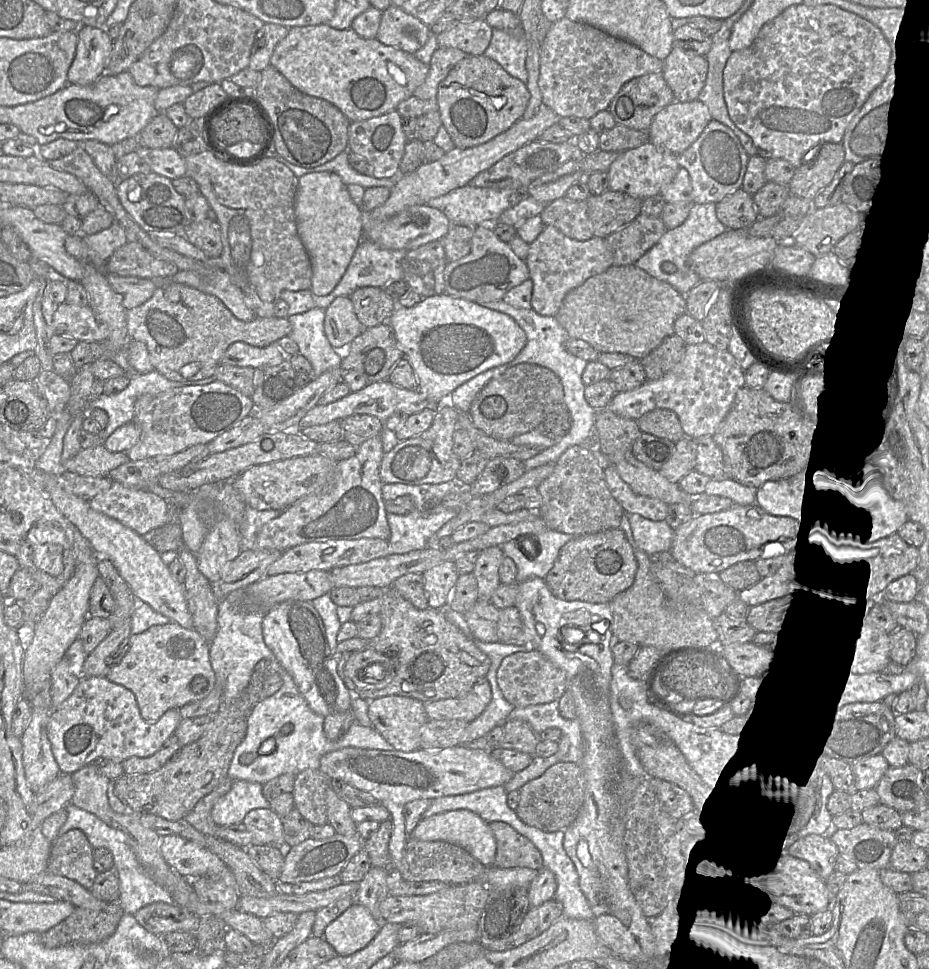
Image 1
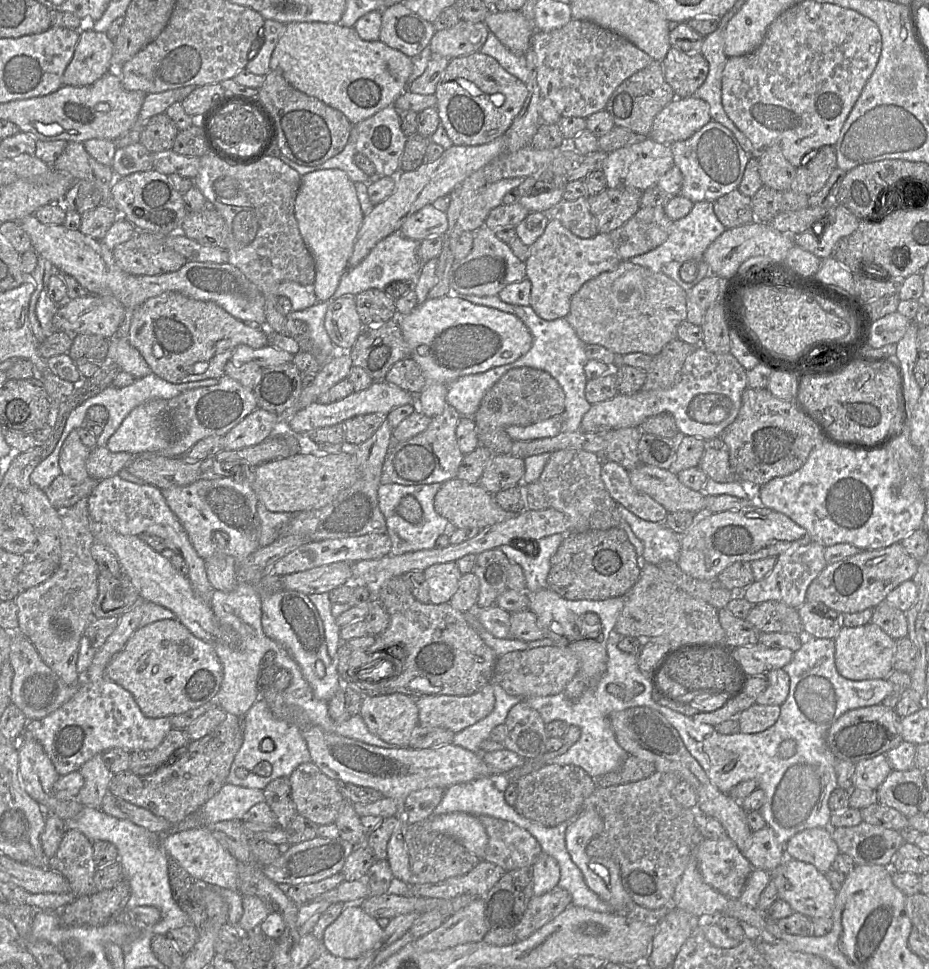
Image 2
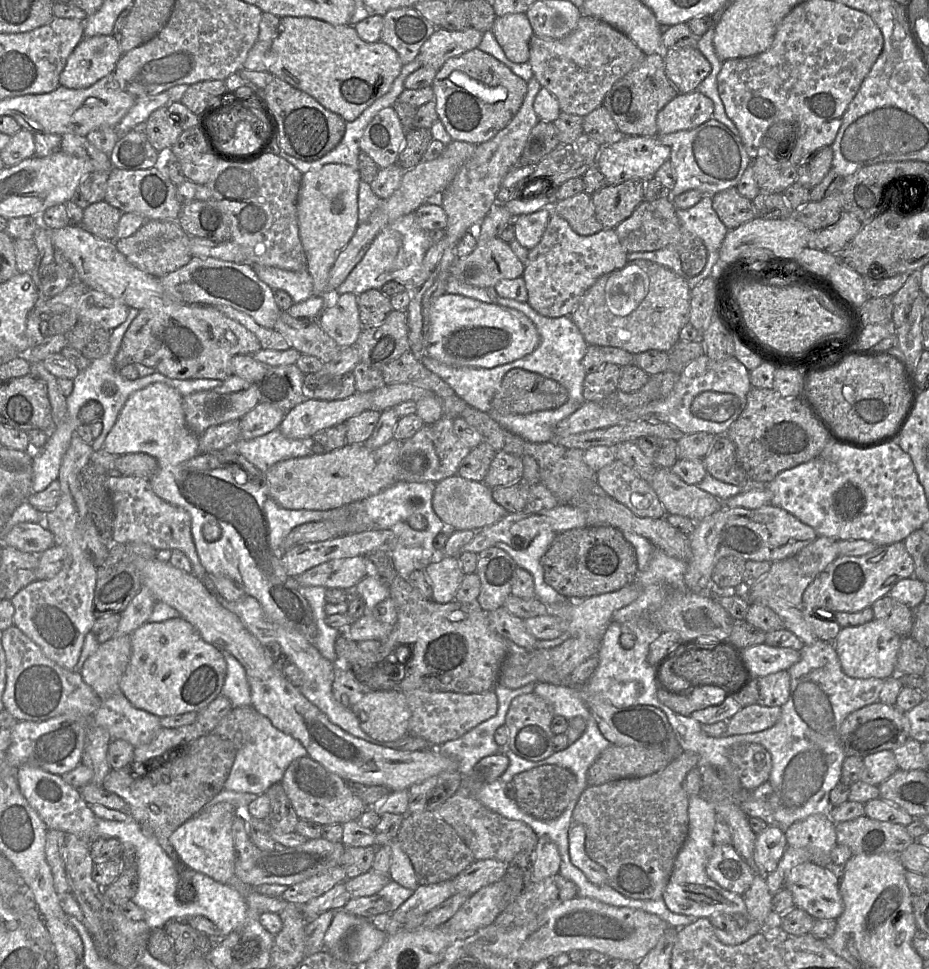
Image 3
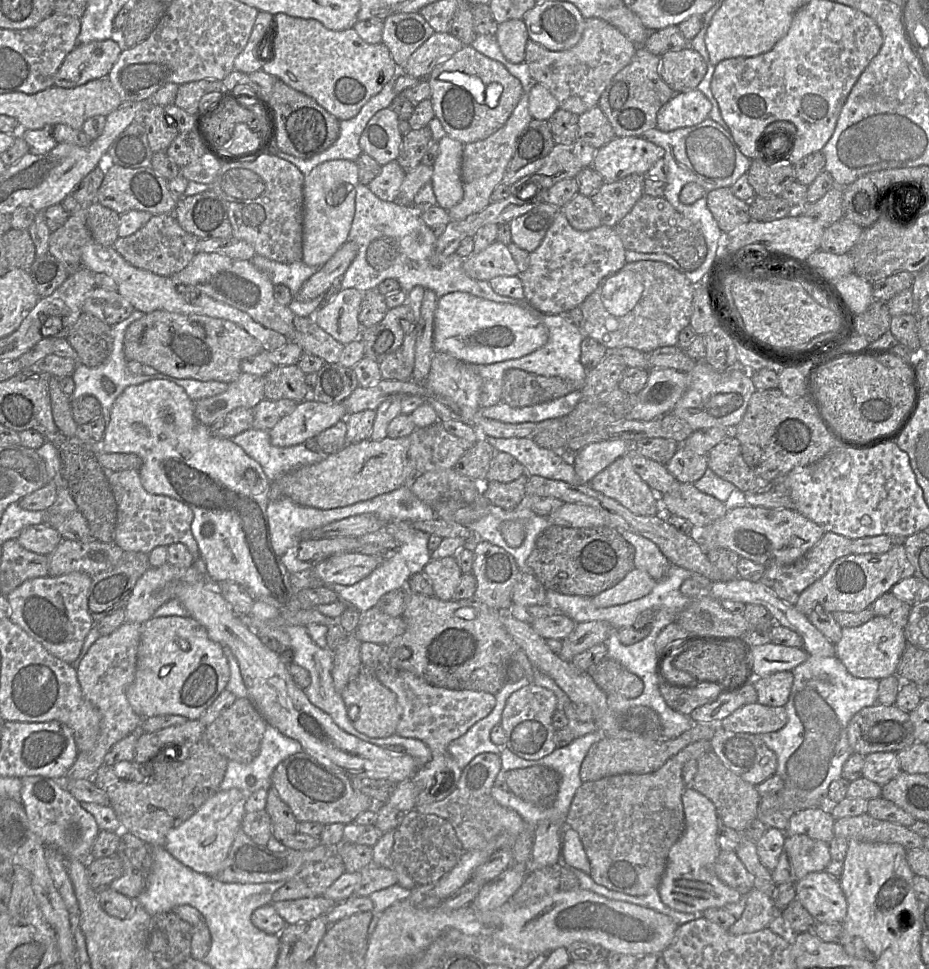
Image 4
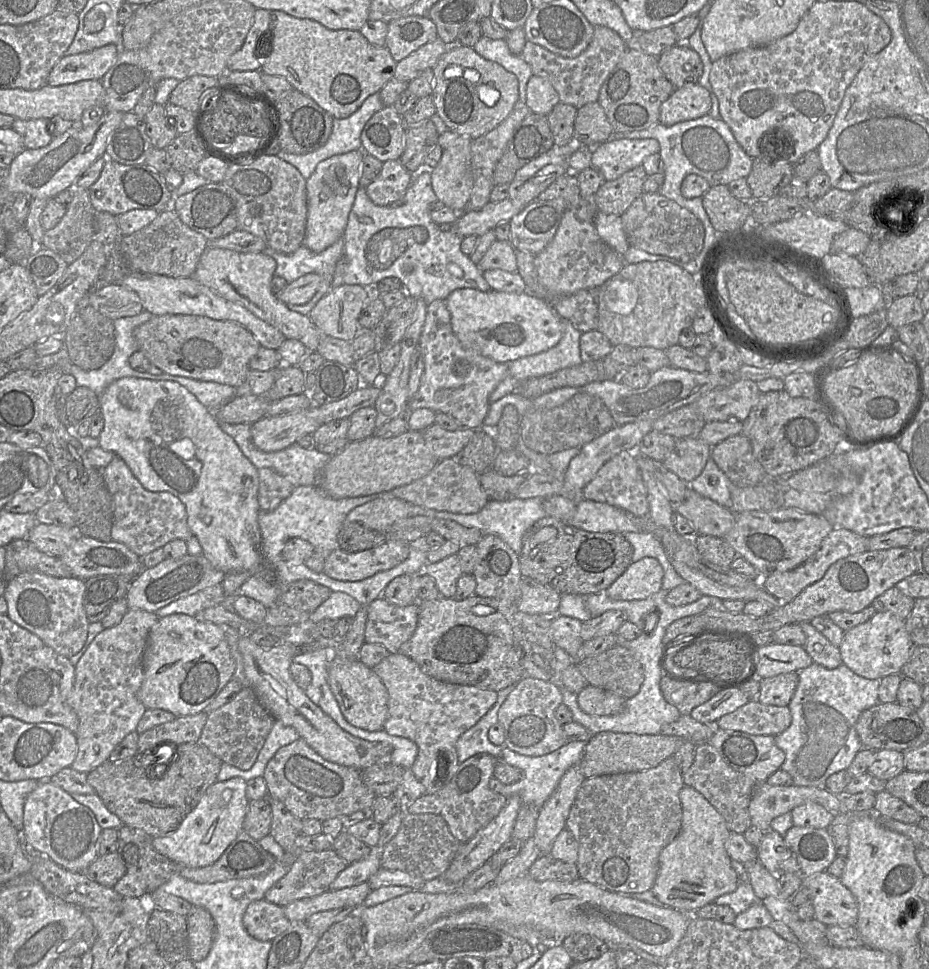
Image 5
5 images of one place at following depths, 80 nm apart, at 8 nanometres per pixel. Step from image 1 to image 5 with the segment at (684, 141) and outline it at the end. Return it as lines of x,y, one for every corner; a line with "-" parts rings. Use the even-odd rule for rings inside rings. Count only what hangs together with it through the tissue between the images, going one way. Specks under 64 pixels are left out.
699,83
675,88
660,106
659,122
671,126
709,114
712,107
710,92

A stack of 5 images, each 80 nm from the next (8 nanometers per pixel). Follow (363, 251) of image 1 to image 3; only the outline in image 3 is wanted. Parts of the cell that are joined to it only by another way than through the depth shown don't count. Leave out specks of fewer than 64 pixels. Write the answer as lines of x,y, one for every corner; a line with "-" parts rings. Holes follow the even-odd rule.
415,213
404,215
382,229
372,241
361,261
336,289
336,294
353,293
356,296
370,290
380,290
391,281
401,281
408,286
420,272
426,252
431,246
429,232
416,223

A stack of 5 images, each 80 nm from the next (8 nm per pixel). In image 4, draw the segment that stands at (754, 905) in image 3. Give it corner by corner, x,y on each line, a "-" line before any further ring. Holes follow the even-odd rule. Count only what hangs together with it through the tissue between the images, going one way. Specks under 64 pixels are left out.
753,888
746,895
746,907
742,916
727,930
733,935
759,931
768,927
778,912
771,897

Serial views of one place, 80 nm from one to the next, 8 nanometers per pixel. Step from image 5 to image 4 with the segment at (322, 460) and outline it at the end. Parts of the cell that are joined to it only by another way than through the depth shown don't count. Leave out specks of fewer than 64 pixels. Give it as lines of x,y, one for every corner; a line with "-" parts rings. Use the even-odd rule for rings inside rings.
253,427
231,440
261,466
271,482
301,467
318,463
328,456
308,450
304,444
290,447
274,446
270,442
268,431

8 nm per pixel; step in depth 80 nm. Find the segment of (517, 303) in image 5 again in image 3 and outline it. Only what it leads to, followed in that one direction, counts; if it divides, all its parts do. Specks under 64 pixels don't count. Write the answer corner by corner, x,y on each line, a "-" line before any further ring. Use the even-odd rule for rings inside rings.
445,293
430,310
426,355
447,365
494,368
532,353
539,343
533,322
513,308

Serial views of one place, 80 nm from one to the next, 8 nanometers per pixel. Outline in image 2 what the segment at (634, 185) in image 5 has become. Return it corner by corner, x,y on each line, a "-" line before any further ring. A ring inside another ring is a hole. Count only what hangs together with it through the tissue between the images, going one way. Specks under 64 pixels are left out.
607,187
587,196
598,231
610,233
628,221
641,207
642,192
634,187

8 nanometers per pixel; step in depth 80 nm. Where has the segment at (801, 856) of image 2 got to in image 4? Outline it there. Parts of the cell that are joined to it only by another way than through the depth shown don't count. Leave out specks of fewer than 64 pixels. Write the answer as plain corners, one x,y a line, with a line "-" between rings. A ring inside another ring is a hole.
828,803
818,807
800,809
789,814
786,835
804,834
815,840
830,843
834,835
834,823

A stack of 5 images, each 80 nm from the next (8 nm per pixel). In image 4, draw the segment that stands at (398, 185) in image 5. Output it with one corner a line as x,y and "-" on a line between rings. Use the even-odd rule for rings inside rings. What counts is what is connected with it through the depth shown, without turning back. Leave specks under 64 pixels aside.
395,160
381,167
380,173
367,185
379,199
396,202
406,172

